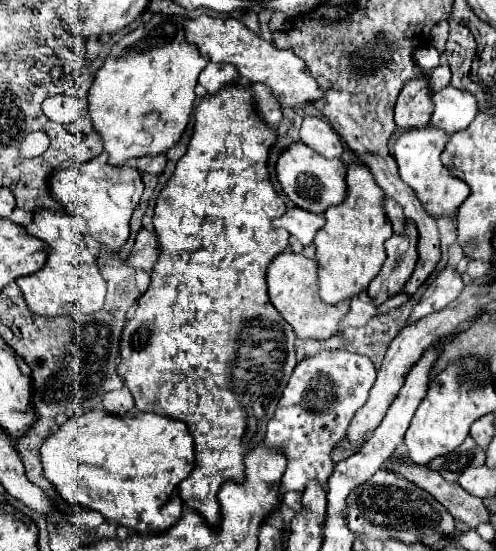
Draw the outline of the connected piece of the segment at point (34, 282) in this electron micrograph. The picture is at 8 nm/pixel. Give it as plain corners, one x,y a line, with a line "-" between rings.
38,210
34,212
34,220
26,226
26,230
50,246
44,268
16,280
28,308
40,316
80,316
100,310
106,298
106,284
96,266
96,256
86,248
76,218
52,210

